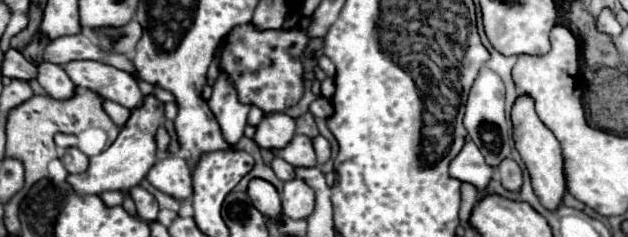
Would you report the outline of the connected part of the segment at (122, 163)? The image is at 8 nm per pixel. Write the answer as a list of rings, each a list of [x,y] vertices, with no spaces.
[[[145,97],[145,105],[141,109],[133,109],[133,115],[129,123],[121,129],[117,141],[103,151],[101,155],[91,157],[89,169],[79,175],[67,175],[67,183],[77,191],[77,195],[99,195],[103,191],[127,191],[147,175],[149,167],[157,159],[157,147],[155,147],[155,129],[161,125],[163,119],[163,103],[159,103],[155,97]]]

